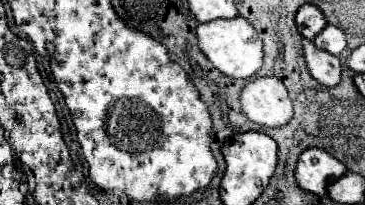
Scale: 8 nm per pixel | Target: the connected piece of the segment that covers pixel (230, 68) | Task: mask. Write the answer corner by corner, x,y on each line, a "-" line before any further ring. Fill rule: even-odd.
245,18
233,20
217,20
209,24
199,24
197,30
197,46
209,58
209,62
229,78
251,78
263,64
263,42
253,30
253,26

